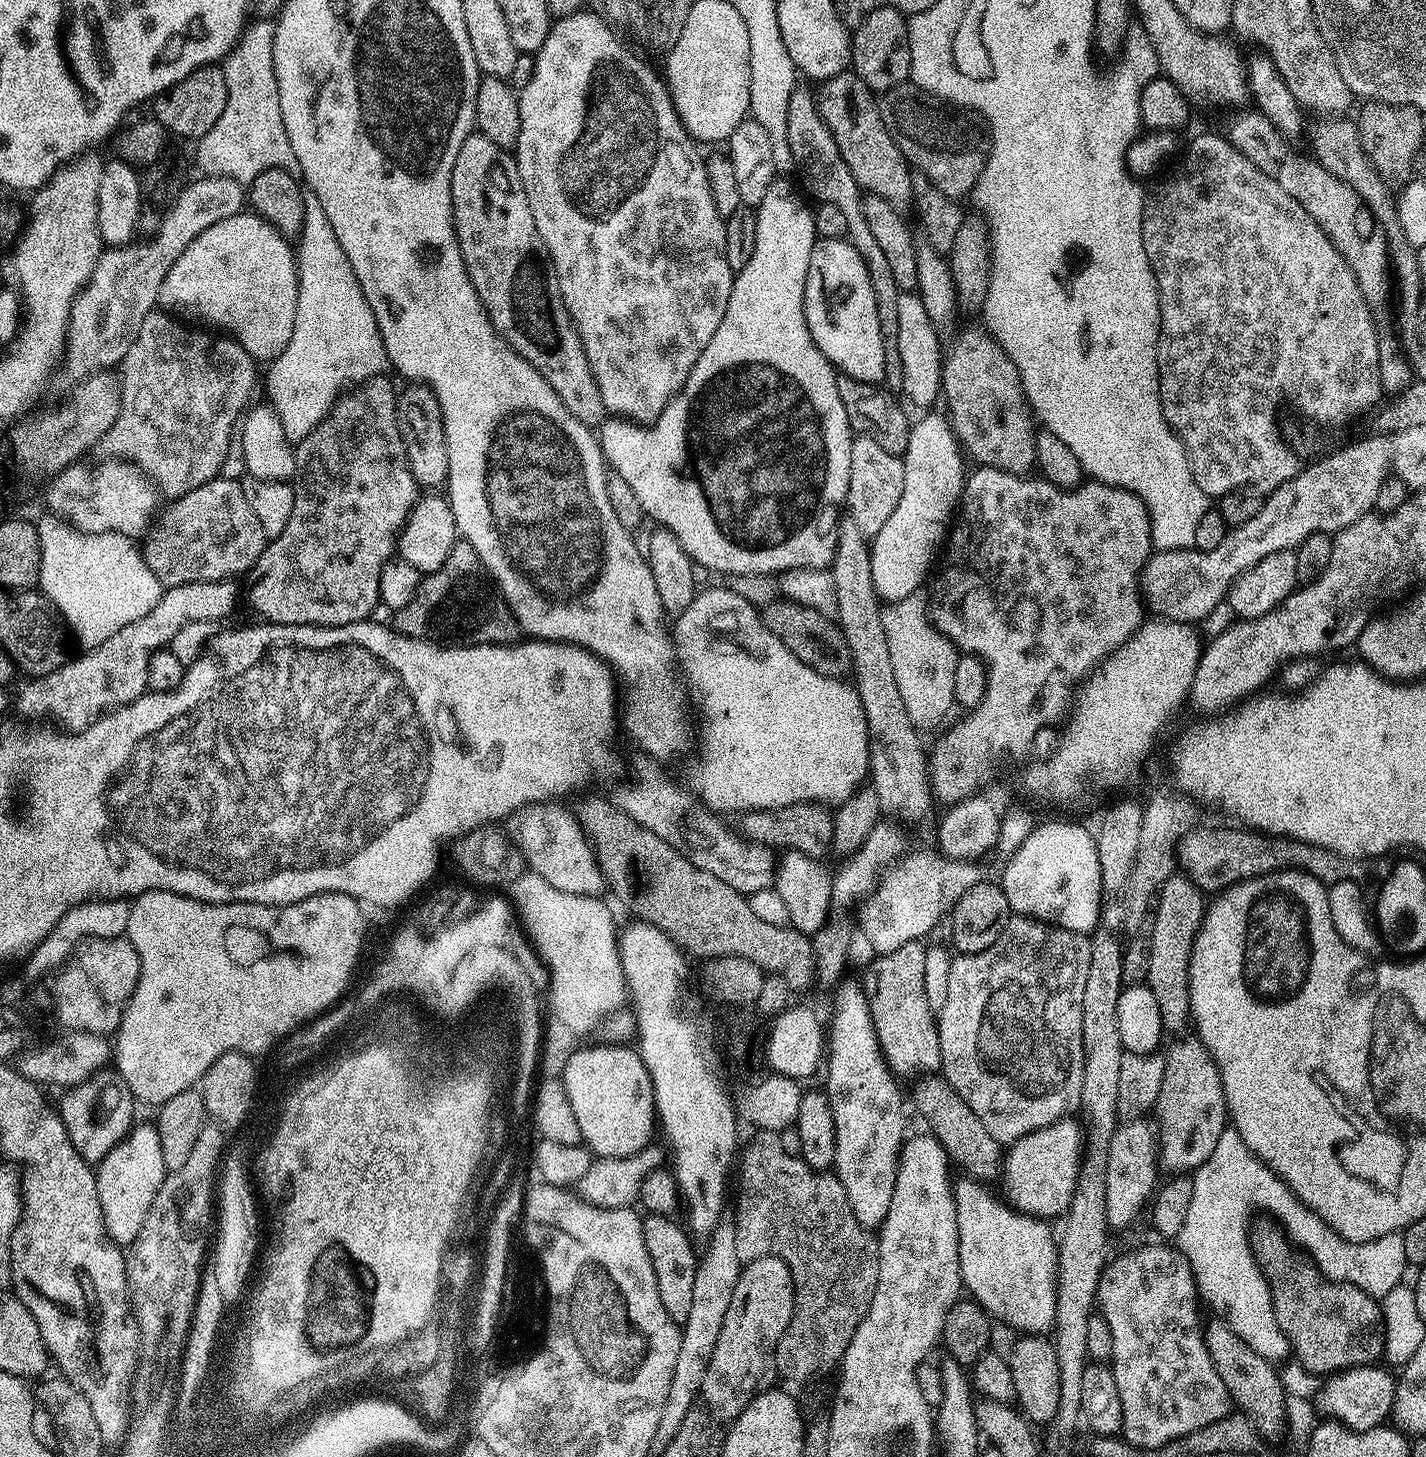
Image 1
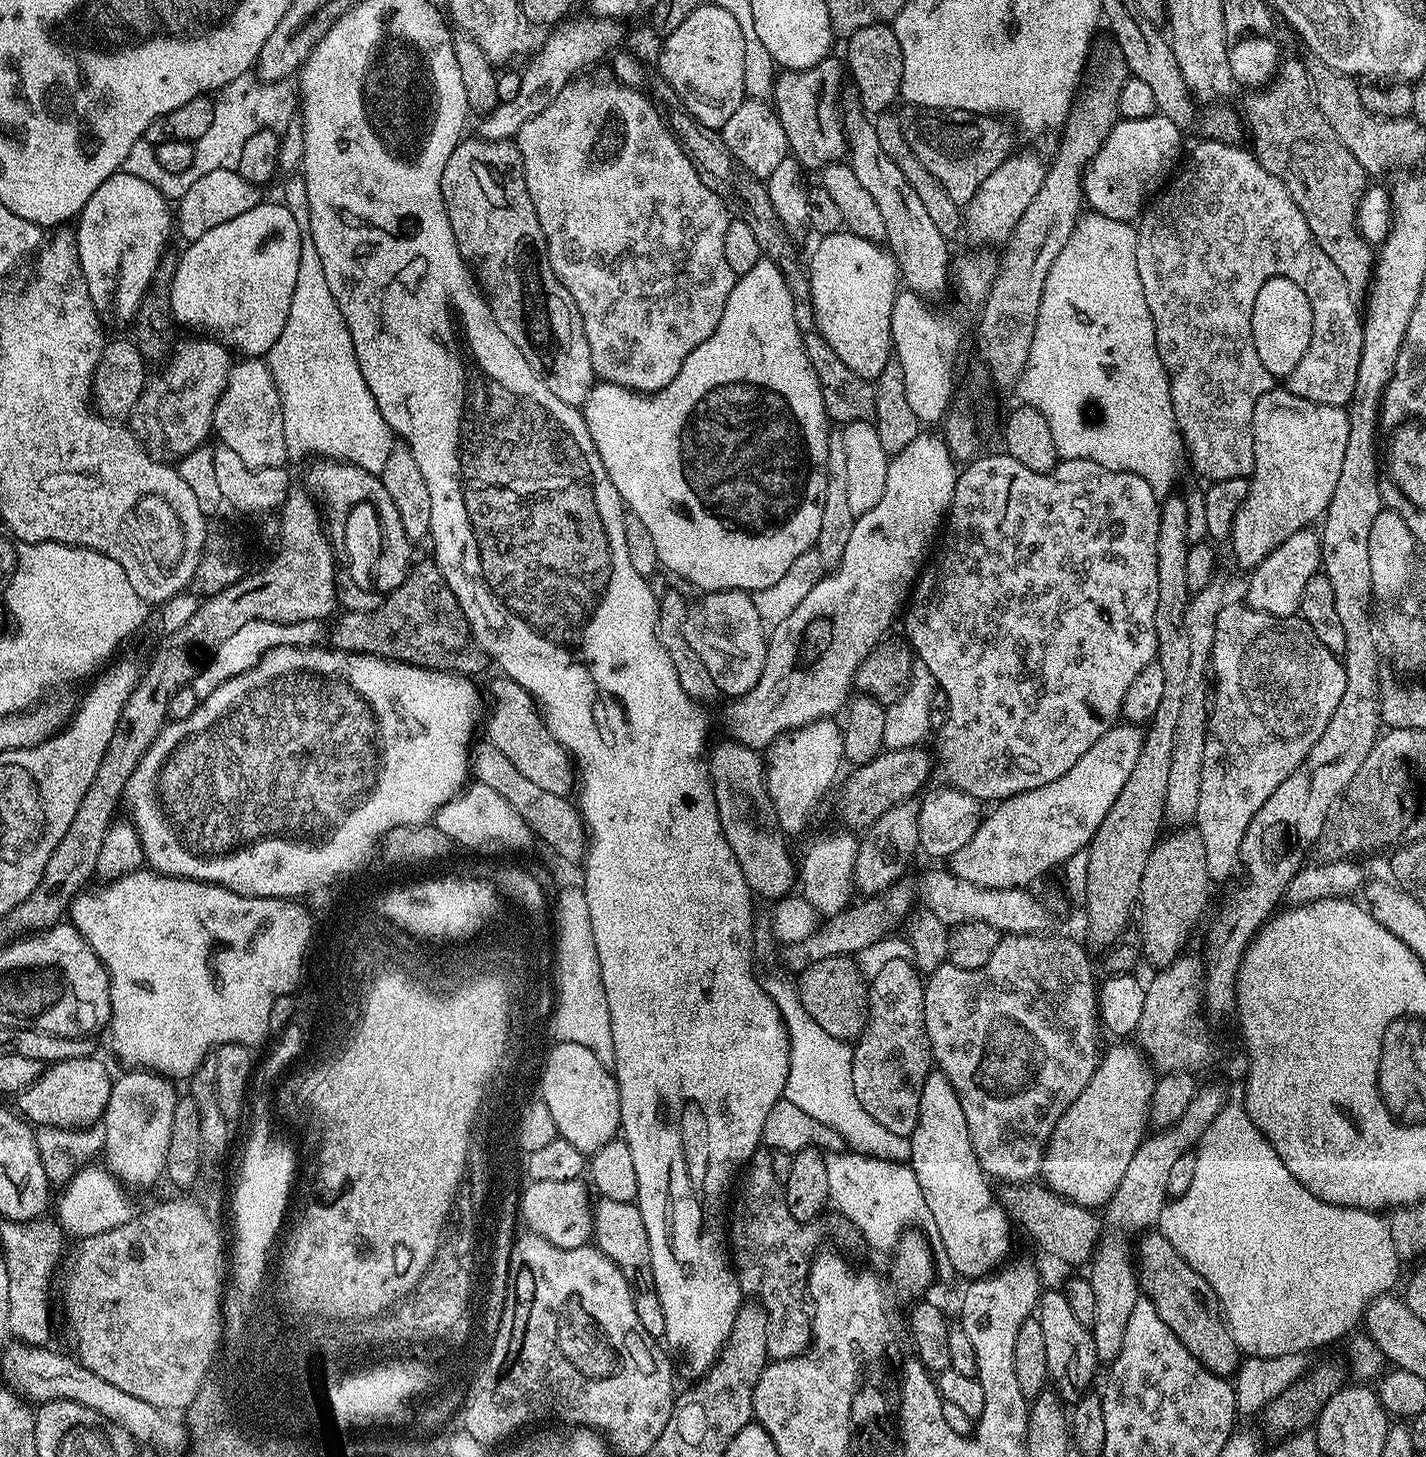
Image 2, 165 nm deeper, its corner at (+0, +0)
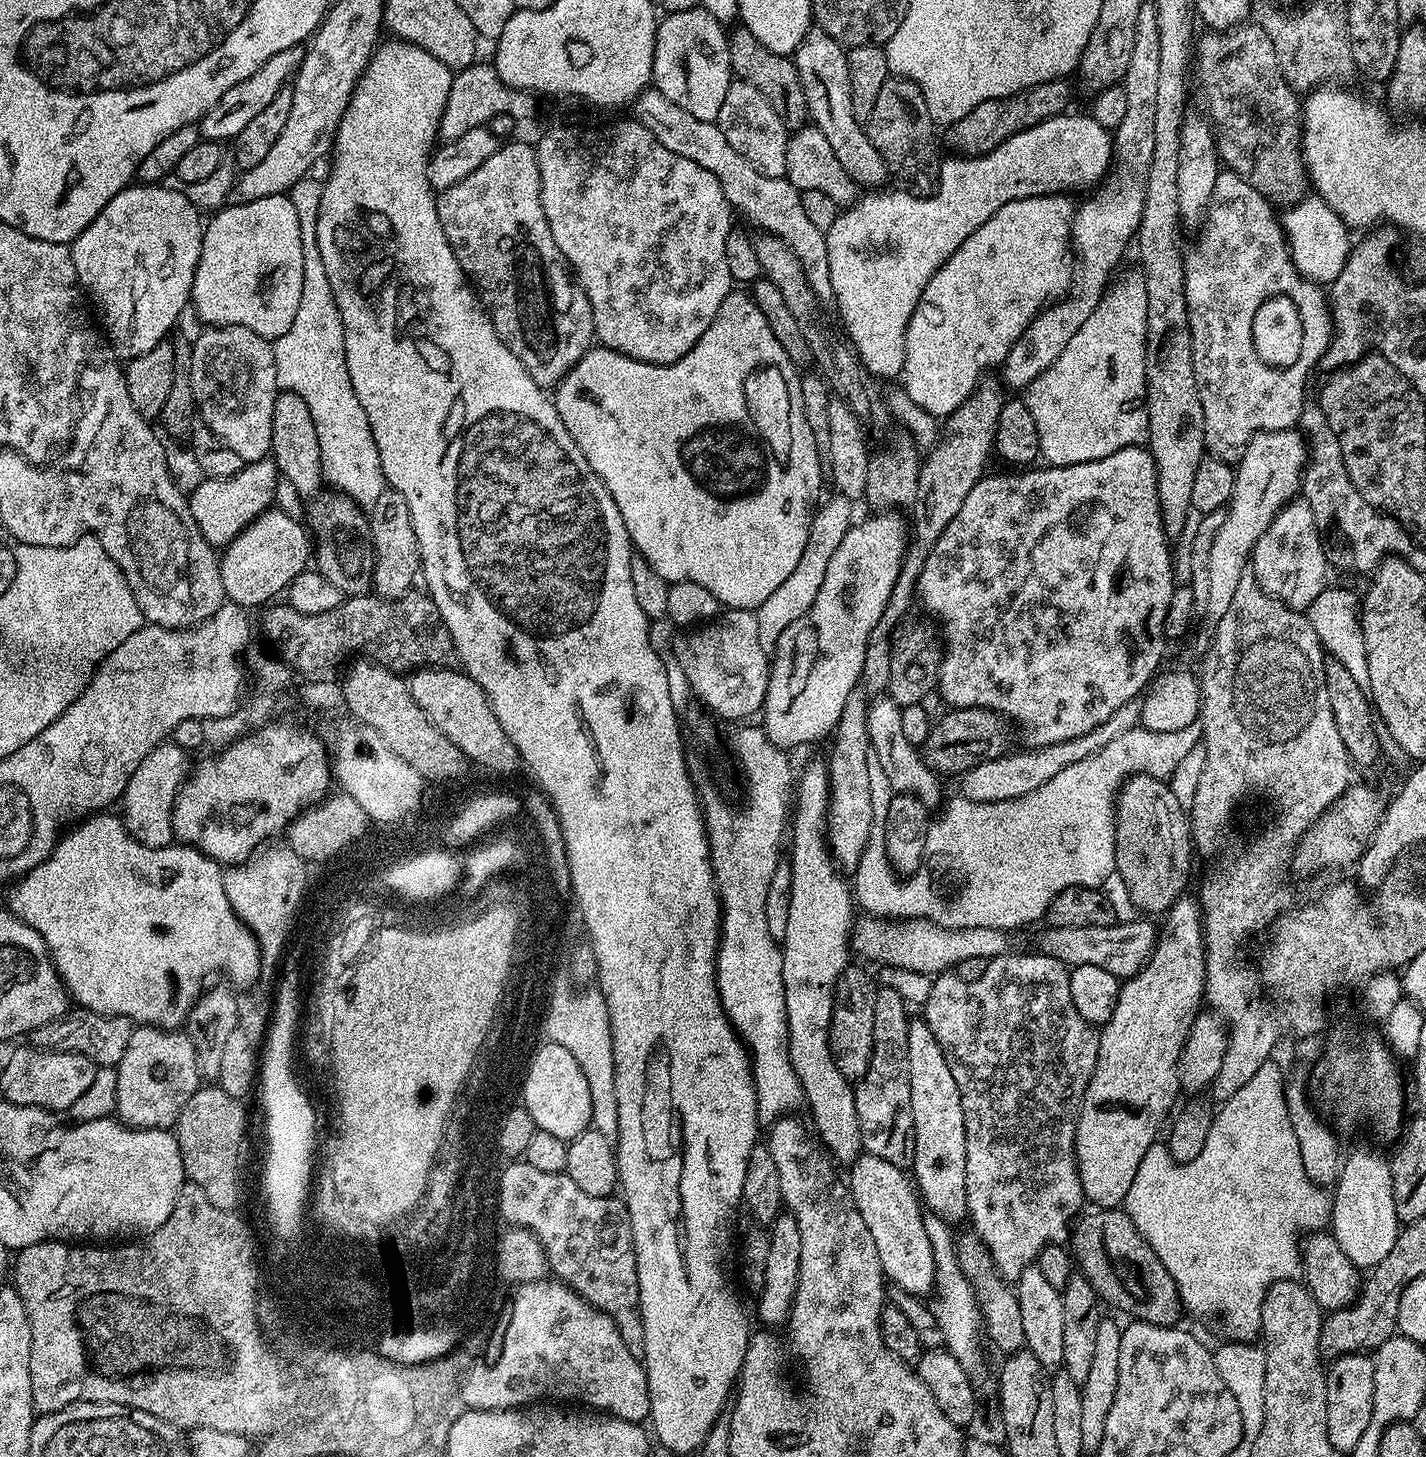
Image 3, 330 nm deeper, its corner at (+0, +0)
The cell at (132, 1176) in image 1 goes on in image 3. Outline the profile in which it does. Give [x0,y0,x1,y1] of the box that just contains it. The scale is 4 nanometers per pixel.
[115,1027,202,1129]

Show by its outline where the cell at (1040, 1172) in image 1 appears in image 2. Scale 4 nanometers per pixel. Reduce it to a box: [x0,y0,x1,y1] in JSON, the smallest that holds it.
[1040,1042,1157,1210]

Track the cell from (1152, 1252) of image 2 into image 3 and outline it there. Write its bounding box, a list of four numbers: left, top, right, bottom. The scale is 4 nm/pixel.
[1070,1208,1182,1325]

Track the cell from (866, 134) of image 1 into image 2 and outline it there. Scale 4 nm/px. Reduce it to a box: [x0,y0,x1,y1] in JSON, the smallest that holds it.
[771,58,848,170]

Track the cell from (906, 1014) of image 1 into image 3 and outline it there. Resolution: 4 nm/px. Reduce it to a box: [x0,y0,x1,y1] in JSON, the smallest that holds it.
[854,987,916,1170]

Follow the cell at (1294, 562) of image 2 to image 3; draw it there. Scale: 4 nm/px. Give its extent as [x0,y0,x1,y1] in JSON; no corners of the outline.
[1250,498,1328,610]

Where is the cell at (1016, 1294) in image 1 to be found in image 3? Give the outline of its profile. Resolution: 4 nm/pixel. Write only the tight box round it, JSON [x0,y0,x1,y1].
[909,1018,968,1226]

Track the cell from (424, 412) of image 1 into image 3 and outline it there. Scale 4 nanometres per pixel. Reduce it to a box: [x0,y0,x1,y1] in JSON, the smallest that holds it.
[370,487,422,600]

